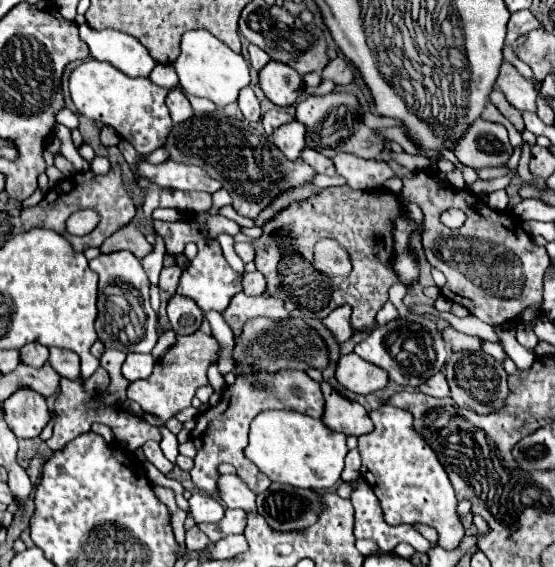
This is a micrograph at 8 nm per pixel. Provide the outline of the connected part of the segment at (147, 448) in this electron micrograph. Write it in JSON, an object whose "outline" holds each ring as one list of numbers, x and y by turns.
{"outline":[[149,442,149,444,143,444,143,454,145,454,145,460,151,462,159,472,163,472,165,476,173,470,173,464,163,456,159,444,155,442]]}

